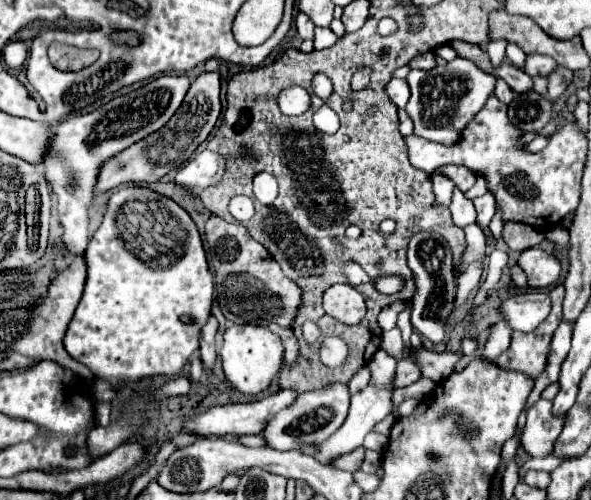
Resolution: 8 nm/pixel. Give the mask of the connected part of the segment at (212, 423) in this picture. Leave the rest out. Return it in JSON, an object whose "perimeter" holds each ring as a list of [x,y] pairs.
{"perimeter":[[[279,390],[277,394],[265,396],[263,400],[257,402],[249,402],[249,404],[227,404],[227,406],[217,406],[217,408],[209,408],[203,414],[197,414],[191,422],[185,424],[187,430],[195,432],[195,434],[203,434],[203,436],[223,436],[223,434],[237,434],[237,436],[247,436],[247,434],[261,434],[263,426],[267,426],[267,422],[271,422],[271,418],[291,406],[291,402],[295,402],[297,392],[295,390]]]}

